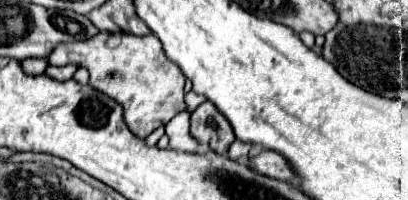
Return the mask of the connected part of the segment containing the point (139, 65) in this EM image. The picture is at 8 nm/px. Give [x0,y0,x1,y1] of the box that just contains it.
[48,33,186,139]

